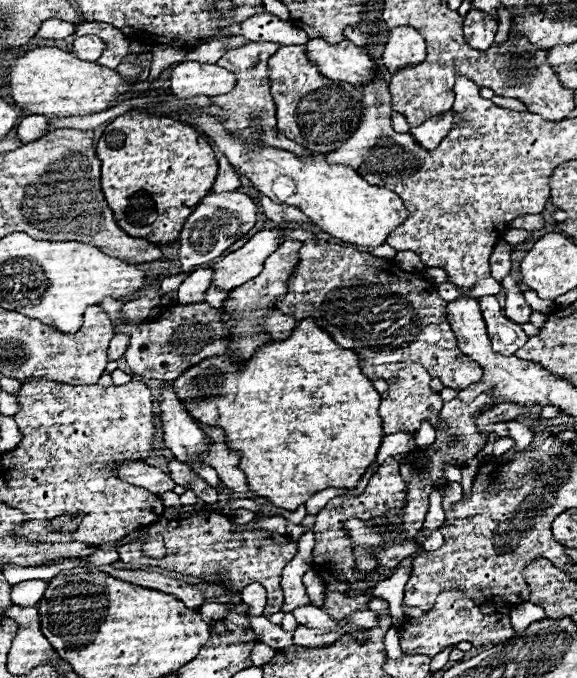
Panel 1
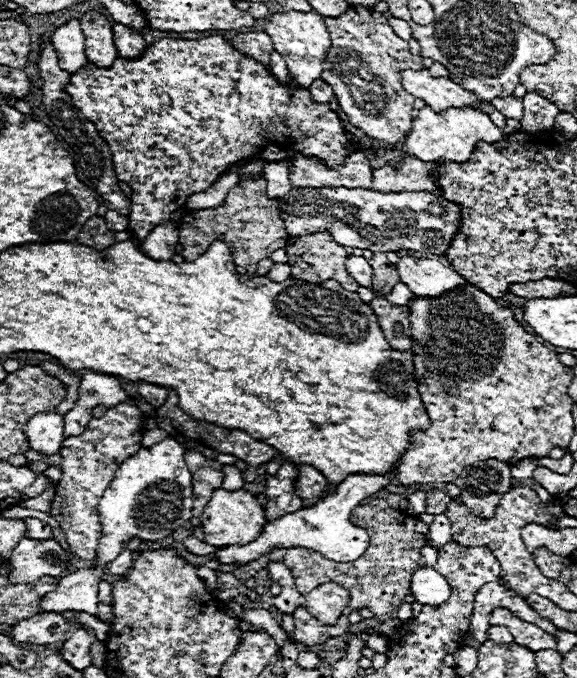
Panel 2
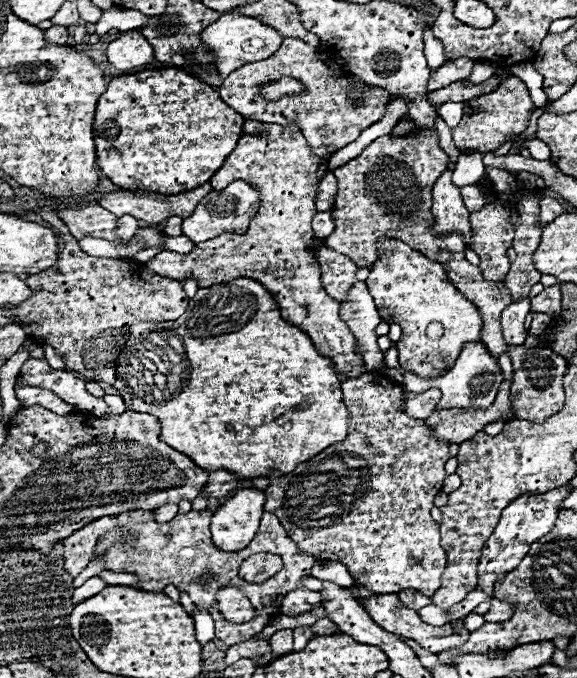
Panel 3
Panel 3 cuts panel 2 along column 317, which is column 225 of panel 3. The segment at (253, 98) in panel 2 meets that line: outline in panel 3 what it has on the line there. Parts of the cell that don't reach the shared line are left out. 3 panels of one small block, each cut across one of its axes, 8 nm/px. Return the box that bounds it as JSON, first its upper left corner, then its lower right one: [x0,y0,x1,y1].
[94,66,244,196]

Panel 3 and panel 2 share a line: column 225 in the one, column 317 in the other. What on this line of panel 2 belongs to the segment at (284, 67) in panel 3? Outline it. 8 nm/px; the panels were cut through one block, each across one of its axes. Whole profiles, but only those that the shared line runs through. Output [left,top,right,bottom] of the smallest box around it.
[308,4,424,144]

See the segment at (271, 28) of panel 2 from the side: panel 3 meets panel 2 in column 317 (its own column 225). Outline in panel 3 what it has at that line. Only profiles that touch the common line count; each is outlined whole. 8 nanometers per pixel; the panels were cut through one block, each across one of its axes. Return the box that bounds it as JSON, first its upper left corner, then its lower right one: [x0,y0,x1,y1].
[200,12,284,80]

